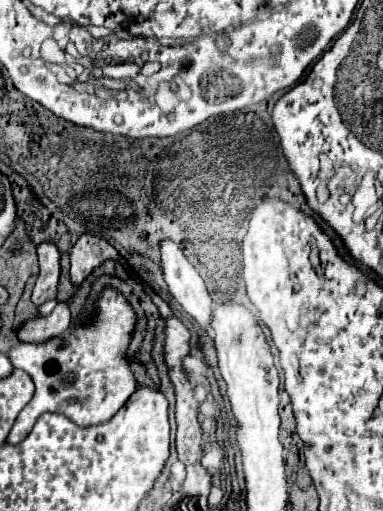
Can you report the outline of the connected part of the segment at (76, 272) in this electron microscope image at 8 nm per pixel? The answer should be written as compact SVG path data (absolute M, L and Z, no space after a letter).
M83 234L71 248L71 280L73 286L81 284L85 280L85 276L91 274L91 270L95 266L99 266L103 260L107 258L121 258L119 252L103 238L99 236L91 236L91 234Z

